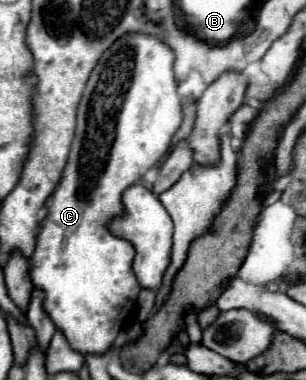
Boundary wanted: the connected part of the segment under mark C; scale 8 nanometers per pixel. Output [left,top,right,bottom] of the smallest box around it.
[30,34,182,354]

